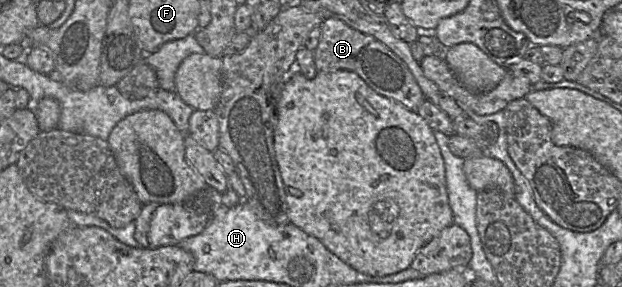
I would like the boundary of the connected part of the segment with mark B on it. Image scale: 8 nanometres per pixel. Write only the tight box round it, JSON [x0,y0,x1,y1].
[313,19,426,112]

